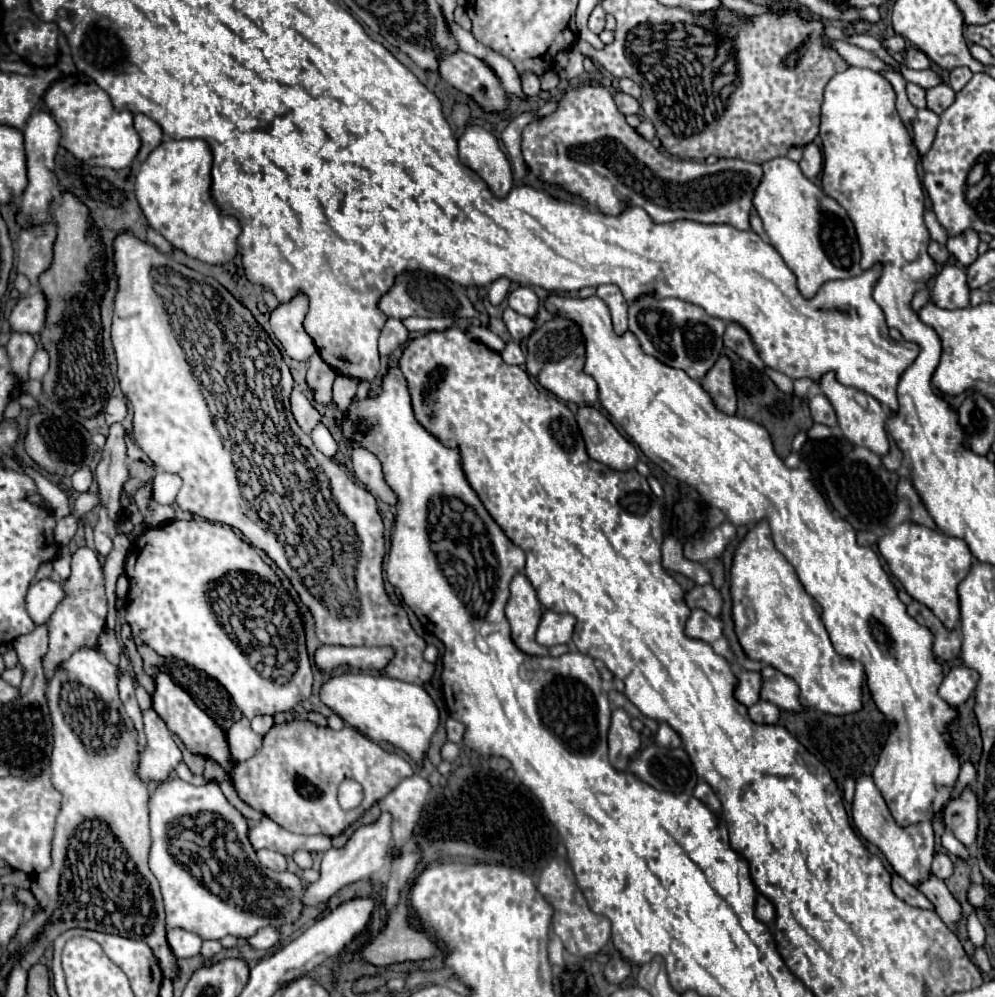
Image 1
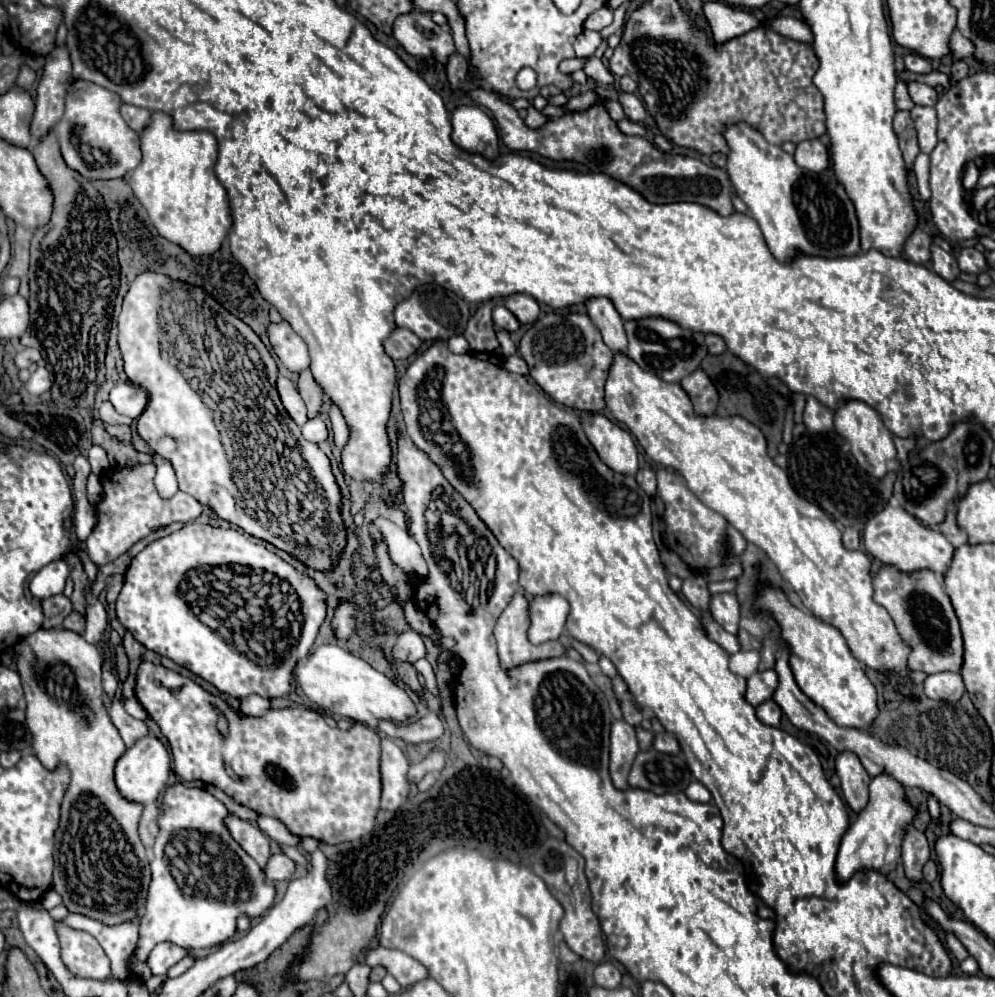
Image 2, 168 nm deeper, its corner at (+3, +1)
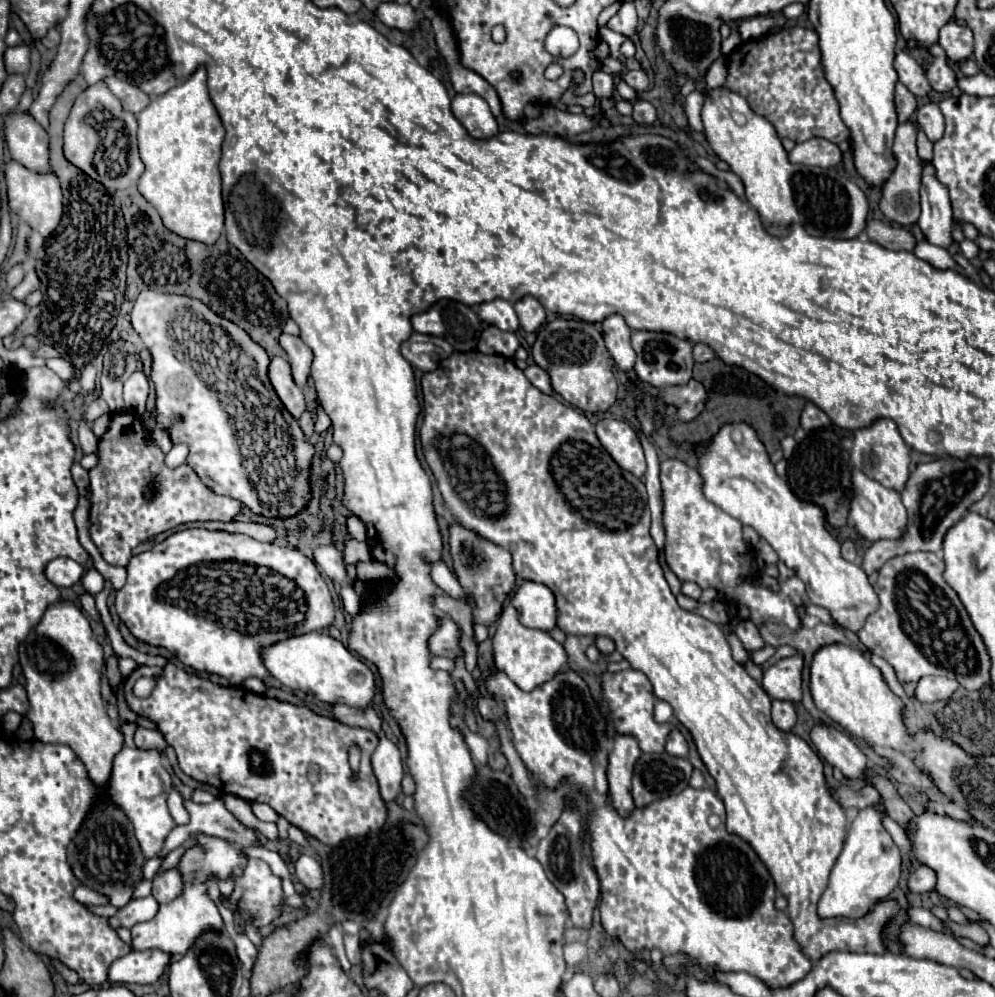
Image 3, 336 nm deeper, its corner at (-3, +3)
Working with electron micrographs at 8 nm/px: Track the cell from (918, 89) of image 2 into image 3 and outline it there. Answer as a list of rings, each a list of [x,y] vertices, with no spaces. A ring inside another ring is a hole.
[[[898,52],[894,60],[894,68],[898,72],[898,80],[918,98],[928,98],[932,86],[926,80],[926,74],[922,66],[908,54],[908,52]]]

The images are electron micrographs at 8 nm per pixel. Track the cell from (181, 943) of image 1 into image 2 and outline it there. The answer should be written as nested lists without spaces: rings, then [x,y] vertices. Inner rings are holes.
[[[162,942],[162,944],[156,944],[154,950],[150,952],[150,956],[146,958],[146,964],[150,966],[152,974],[156,976],[164,976],[168,972],[168,968],[172,968],[176,962],[180,962],[190,950],[184,950],[184,948],[178,948],[176,944],[170,944],[170,942]]]

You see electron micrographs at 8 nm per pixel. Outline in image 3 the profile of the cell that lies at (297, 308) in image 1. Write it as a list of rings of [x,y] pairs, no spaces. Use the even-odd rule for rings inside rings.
[[[282,334],[280,336],[280,346],[288,354],[288,362],[292,366],[292,376],[298,386],[306,384],[306,378],[310,374],[310,364],[312,364],[312,350],[300,340],[300,336],[290,336]]]

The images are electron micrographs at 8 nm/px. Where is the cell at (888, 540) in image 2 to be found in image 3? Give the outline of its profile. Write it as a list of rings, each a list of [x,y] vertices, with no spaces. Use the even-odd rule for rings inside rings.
[[[854,472],[852,474],[852,482],[854,482],[854,498],[852,498],[852,508],[850,508],[850,518],[854,520],[858,532],[870,540],[898,540],[904,536],[906,532],[906,524],[908,524],[908,514],[900,502],[900,492],[882,486],[876,480],[870,480],[868,476],[864,476],[862,472]]]

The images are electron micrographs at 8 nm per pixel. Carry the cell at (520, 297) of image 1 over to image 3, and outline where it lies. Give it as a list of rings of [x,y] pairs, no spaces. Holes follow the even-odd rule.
[[[524,296],[514,304],[514,310],[520,318],[520,326],[526,332],[534,332],[540,328],[540,324],[546,320],[544,306],[534,296]]]

